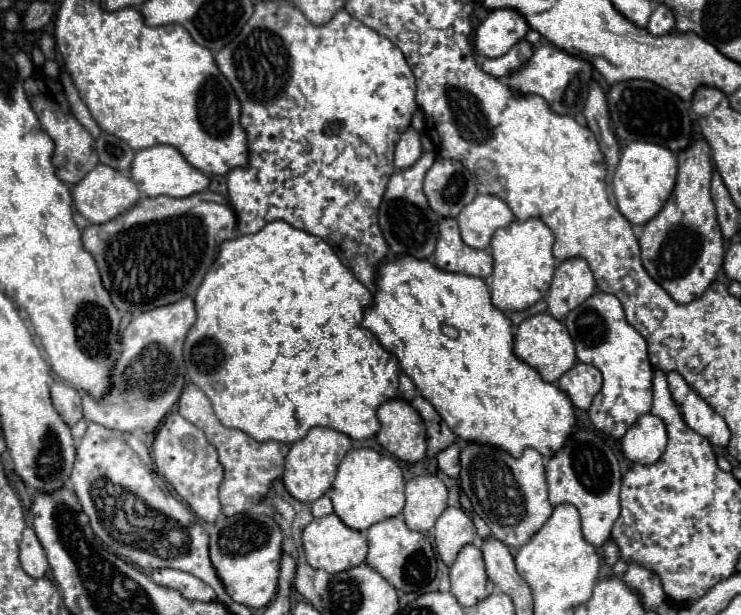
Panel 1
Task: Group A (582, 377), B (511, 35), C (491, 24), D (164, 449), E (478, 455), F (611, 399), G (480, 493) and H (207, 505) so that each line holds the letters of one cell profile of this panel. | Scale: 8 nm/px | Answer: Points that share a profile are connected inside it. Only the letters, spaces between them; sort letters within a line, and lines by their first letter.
A
B C
D H
E G
F

